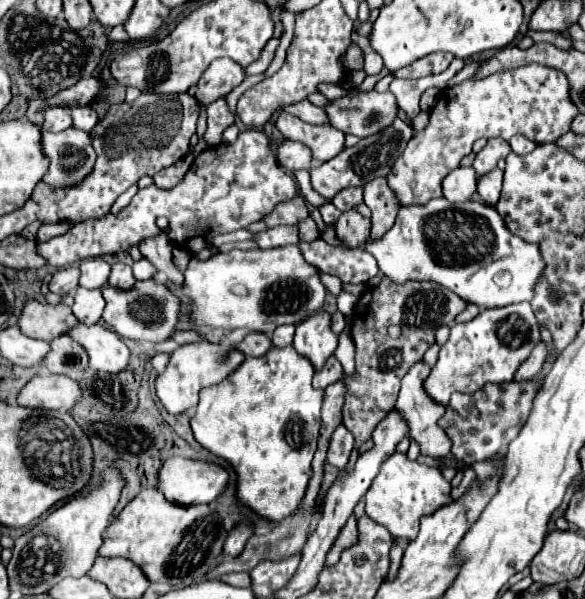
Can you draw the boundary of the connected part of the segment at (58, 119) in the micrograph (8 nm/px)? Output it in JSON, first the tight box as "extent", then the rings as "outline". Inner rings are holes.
{"extent":[42,106,72,132],"outline":[[[60,106],[48,108],[44,112],[44,116],[46,116],[46,120],[42,124],[42,130],[46,130],[46,132],[62,132],[72,126],[72,118],[66,108],[60,108]]]}

